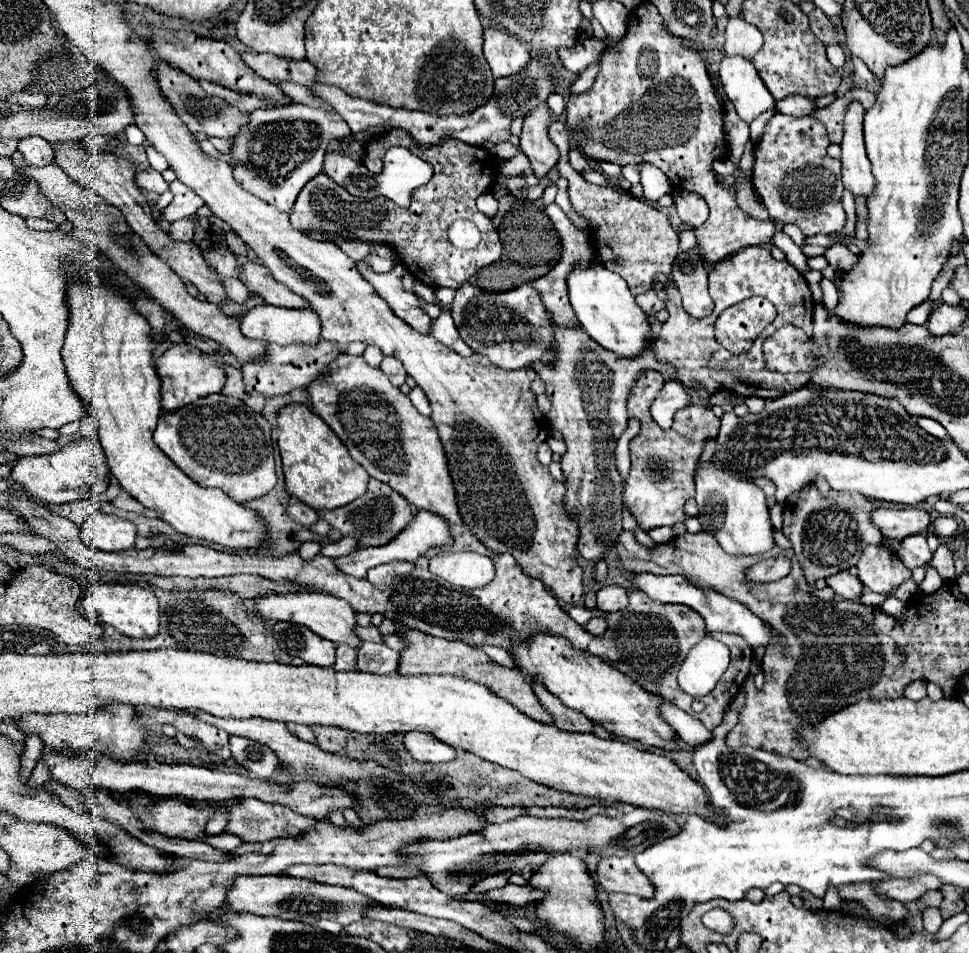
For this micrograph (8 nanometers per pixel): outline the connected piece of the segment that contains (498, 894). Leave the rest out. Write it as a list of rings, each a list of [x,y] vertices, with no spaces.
[[[508,883],[502,889],[494,889],[486,895],[492,899],[492,903],[510,905],[510,907],[522,907],[522,905],[528,905],[528,903],[534,905],[536,901],[542,901],[546,897],[544,891],[540,891],[540,889],[534,889],[530,885],[520,887],[520,885],[512,885],[512,883]]]

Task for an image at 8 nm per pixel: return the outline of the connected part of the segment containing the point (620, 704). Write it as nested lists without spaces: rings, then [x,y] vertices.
[[[536,633],[530,643],[516,645],[510,655],[526,677],[540,681],[566,707],[582,711],[592,723],[602,725],[608,733],[640,741],[642,745],[650,745],[656,749],[678,749],[676,731],[660,715],[660,705],[664,703],[664,699],[648,693],[634,679],[620,673],[600,657],[574,649],[568,639]]]

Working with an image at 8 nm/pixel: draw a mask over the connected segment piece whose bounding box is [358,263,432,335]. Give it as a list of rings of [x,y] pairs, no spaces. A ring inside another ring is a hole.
[[[396,263],[392,271],[388,273],[374,273],[368,267],[360,265],[360,273],[364,273],[366,281],[384,297],[384,301],[390,305],[390,309],[406,321],[414,331],[428,335],[432,327],[430,315],[422,309],[422,301],[402,285],[402,277],[406,273],[406,267],[402,263]]]

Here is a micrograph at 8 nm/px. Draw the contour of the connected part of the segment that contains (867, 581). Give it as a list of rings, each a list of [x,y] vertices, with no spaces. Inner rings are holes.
[[[868,545],[858,561],[858,579],[874,593],[892,593],[900,583],[904,583],[912,573],[902,565],[902,561],[880,549],[880,545]]]

